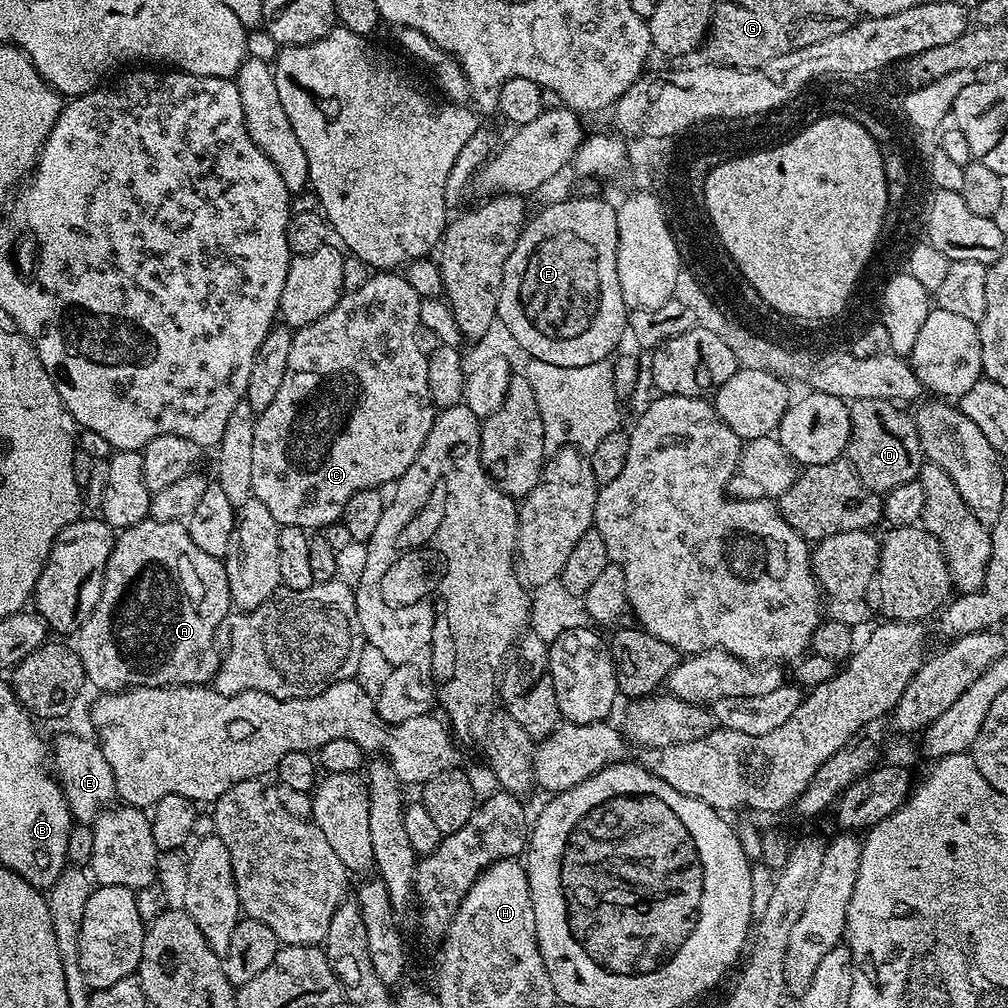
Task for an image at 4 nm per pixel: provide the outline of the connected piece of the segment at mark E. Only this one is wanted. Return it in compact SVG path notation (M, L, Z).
M60 736L56 745L53 743L50 748L50 764L54 775L64 789L68 808L81 824L92 824L118 796L114 770L110 770L110 762L106 762L103 747L93 740L87 740L84 736Z

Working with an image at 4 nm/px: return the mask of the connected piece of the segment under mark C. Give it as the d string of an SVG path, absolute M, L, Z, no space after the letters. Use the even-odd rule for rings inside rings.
M380 270L369 275L368 281L358 290L345 292L340 301L330 310L330 314L322 314L318 322L310 322L310 326L297 328L292 333L290 346L290 362L286 370L286 378L282 378L282 386L274 402L266 406L255 417L254 455L251 457L251 495L262 502L274 514L274 518L282 526L298 526L305 530L323 530L328 524L339 521L346 510L346 502L354 498L354 494L369 490L380 490L400 479L406 470L410 470L410 462L418 458L422 446L426 442L426 434L430 434L430 426L436 421L437 406L433 404L430 385L427 382L428 356L420 349L420 302L421 297L408 279L396 270Z

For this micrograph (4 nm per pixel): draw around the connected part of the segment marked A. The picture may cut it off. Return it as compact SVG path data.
M151 518L138 522L134 526L123 529L116 536L116 544L112 547L110 558L106 562L106 574L102 582L102 598L98 598L98 606L86 618L86 622L74 636L74 647L84 667L84 674L89 685L92 684L101 693L123 692L126 688L168 688L171 684L207 685L215 681L216 672L220 669L220 649L216 647L216 631L232 608L230 598L230 582L226 580L226 570L221 557L206 554L206 550L198 550L194 546L194 538L190 538L187 527L181 521L162 522Z

